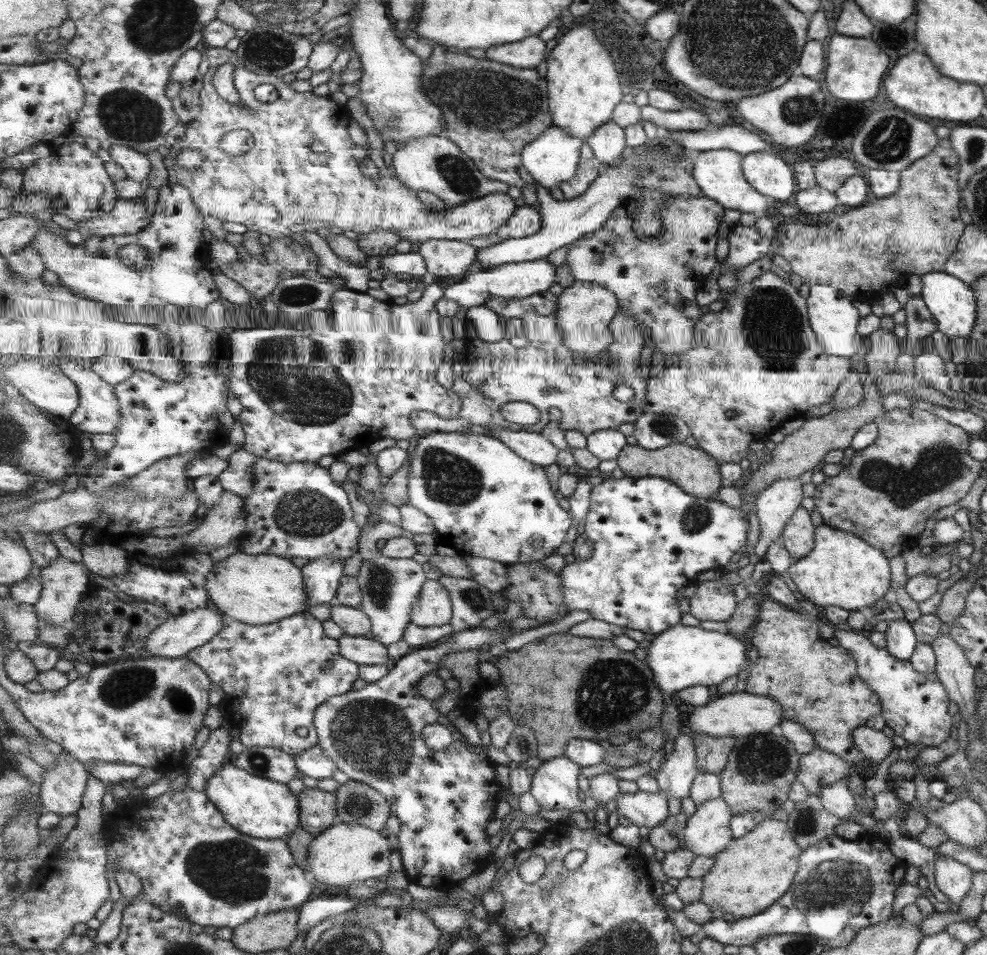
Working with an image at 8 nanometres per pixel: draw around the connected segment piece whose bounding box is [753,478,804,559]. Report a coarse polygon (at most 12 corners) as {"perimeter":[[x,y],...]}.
{"perimeter":[[798,478],[772,482],[756,500],[759,542],[767,555],[803,493]]}

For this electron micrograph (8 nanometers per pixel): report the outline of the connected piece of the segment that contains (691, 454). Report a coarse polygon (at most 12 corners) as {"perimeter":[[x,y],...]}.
{"perimeter":[[627,445],[627,477],[663,477],[696,497],[726,484],[719,461],[701,447]]}

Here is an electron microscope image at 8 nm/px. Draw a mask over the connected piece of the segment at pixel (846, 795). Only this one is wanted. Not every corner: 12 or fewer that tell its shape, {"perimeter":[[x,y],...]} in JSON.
{"perimeter":[[841,778],[821,788],[821,807],[839,819],[850,819],[855,801]]}

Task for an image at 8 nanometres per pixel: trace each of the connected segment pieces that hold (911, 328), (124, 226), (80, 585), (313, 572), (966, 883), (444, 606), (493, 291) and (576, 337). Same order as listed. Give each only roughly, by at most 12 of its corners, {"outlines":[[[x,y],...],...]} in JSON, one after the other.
{"outlines":[[[919,296],[905,314],[907,346],[915,349],[936,325]],[[118,199],[78,222],[85,238],[139,234],[154,221],[143,201]],[[61,555],[41,568],[35,605],[52,625],[71,621],[90,568]],[[323,557],[302,567],[308,608],[335,602],[343,561]],[[935,852],[937,890],[955,909],[971,888],[967,865]],[[427,579],[411,620],[425,628],[454,618],[450,592]],[[547,259],[467,274],[445,289],[466,309],[527,299],[557,283]],[[597,283],[559,295],[565,347],[597,358],[615,342],[619,300]]]}

